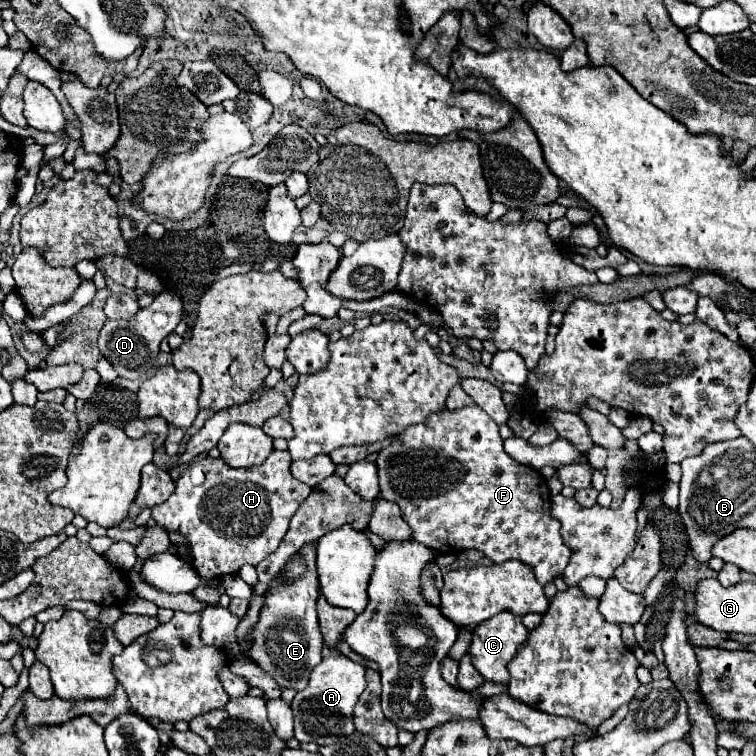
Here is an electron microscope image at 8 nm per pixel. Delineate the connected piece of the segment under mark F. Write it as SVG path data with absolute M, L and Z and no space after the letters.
M477 405L455 411L441 409L425 423L399 431L387 447L379 449L375 459L381 495L399 505L403 519L411 527L411 539L427 545L435 553L453 553L465 549L483 551L493 563L517 559L529 565L541 585L551 583L563 573L571 551L561 541L559 521L551 519L551 493L545 477L503 451L503 439L497 423Z

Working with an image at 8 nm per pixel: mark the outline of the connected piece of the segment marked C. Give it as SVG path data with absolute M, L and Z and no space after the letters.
M503 611L499 615L495 615L493 619L487 619L485 623L477 625L473 629L473 639L469 643L469 655L473 659L475 669L485 677L485 681L493 681L493 683L509 683L509 671L507 671L507 663L515 657L517 649L527 643L529 631L527 627L521 623L521 617L511 615L509 611Z

